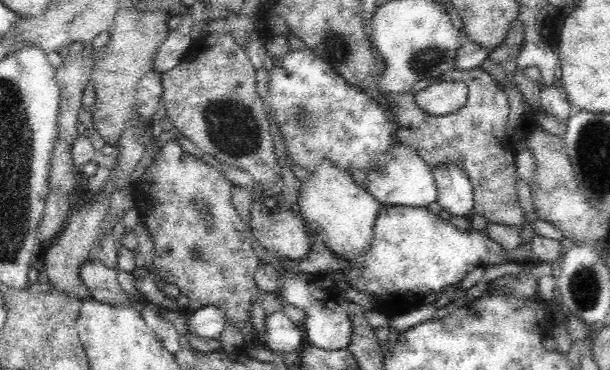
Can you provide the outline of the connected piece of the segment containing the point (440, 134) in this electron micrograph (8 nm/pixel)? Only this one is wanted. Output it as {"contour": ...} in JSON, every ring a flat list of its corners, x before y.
{"contour":[[454,67,449,70,449,81,457,79,464,79,468,98,461,109,447,115,431,116,414,100,415,93,435,83,435,78,421,79,403,93,383,94,386,113,396,123,394,137,396,141,415,150,431,169,441,164,455,164,461,168,473,186,473,213,485,217,489,224,509,225,519,230,527,220,517,198,519,176,515,168,515,150,506,131,510,111,508,97,499,82,481,67,469,71]]}

